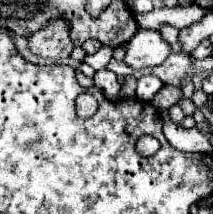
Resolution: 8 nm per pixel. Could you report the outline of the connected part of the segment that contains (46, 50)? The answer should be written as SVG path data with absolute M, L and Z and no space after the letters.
M66 19L48 21L42 29L28 37L28 47L34 55L46 59L70 57L74 43L70 41L70 23Z

